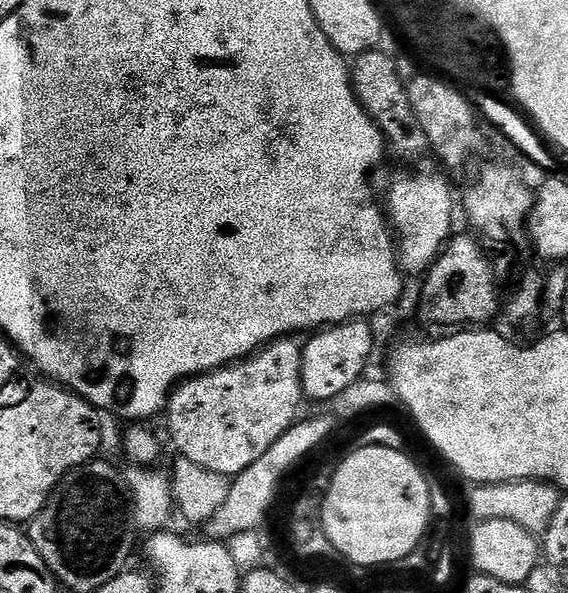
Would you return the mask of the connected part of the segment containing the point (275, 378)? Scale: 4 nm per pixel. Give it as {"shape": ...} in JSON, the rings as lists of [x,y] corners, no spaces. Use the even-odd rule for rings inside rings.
{"shape":[[[278,339],[264,349],[246,357],[245,360],[217,369],[213,373],[203,373],[199,377],[190,377],[178,384],[169,394],[169,437],[173,440],[176,452],[215,471],[227,478],[234,478],[242,473],[263,451],[267,451],[298,420],[297,412],[301,409],[301,351],[293,339]]]}

